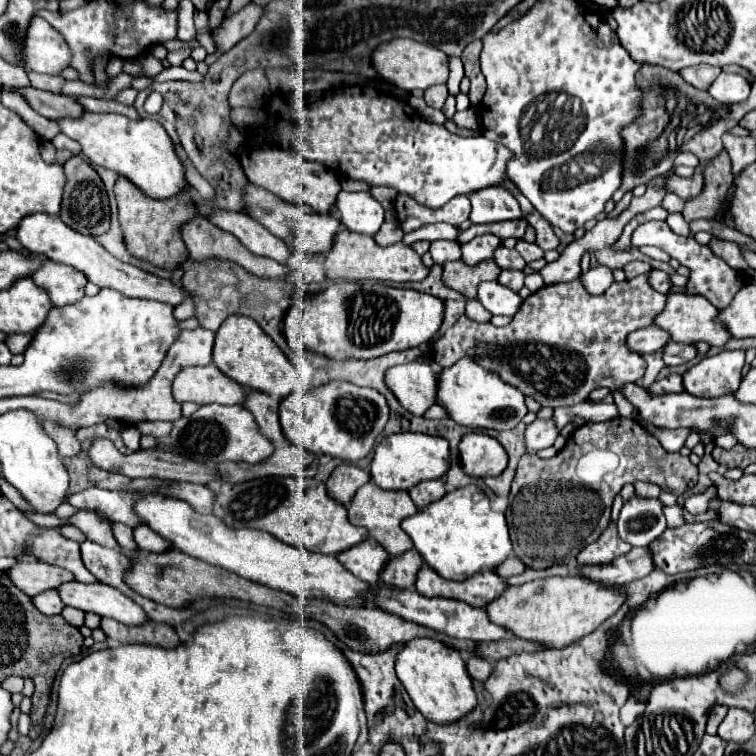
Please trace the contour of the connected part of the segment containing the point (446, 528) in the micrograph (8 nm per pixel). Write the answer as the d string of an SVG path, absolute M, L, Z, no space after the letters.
M468 484L468 486L462 486L462 488L456 488L456 490L448 492L448 494L444 494L440 500L436 500L428 508L418 510L414 516L402 520L402 530L412 538L414 548L420 552L422 560L432 570L436 570L442 578L448 578L448 580L466 580L466 576L472 576L474 572L492 570L498 564L502 564L512 552L510 534L508 534L508 526L506 526L504 514L502 512L494 512L490 508L488 496L476 484Z

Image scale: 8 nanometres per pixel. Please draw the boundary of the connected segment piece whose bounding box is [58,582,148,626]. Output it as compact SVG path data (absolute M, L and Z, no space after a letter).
M102 582L62 584L62 588L58 588L58 594L66 606L78 608L82 612L94 612L100 618L114 618L126 626L140 626L148 620L148 614L134 600L118 592L118 588Z

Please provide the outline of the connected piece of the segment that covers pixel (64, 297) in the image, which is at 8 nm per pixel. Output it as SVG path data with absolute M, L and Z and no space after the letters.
M44 260L42 266L32 274L32 280L44 288L54 306L66 306L84 296L86 276L72 266Z

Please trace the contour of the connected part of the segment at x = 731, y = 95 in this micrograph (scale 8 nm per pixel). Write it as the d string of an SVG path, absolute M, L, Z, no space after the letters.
M722 72L714 84L708 88L710 96L714 96L722 104L736 104L744 102L750 94L750 82L738 74Z

